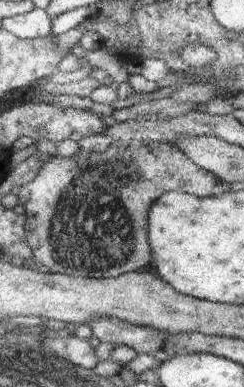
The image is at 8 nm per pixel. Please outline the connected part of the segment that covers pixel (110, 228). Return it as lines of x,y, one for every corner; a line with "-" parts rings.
117,140
110,145
110,148
103,153
93,153
86,149
80,150
76,156
73,157
60,157
58,155
48,157
40,166
39,172
35,179
20,188
19,202
25,207
27,215
26,230
27,241
30,246
33,257
36,262
41,265
47,266
54,273
62,273
65,275
75,277
92,277
95,279
103,278
118,278
123,274
146,270
151,268
153,264
153,250
150,248
148,242
148,212
152,208
156,200
162,194
170,191
178,191
182,193
190,193
197,197
212,196
214,186
220,183
216,175
213,175
208,170
198,166
189,156
186,156
182,149
170,143
147,143
146,141
121,141

